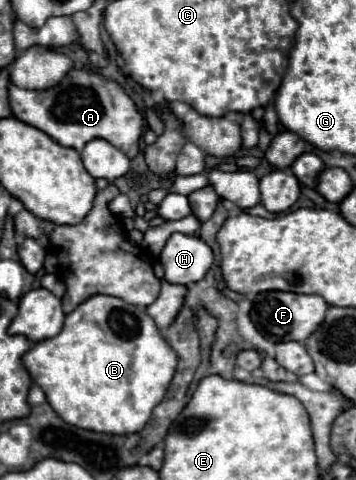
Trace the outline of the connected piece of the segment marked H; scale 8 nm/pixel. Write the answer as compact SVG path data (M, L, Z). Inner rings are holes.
M173 234L159 256L171 284L199 282L213 264L211 248L199 236Z

